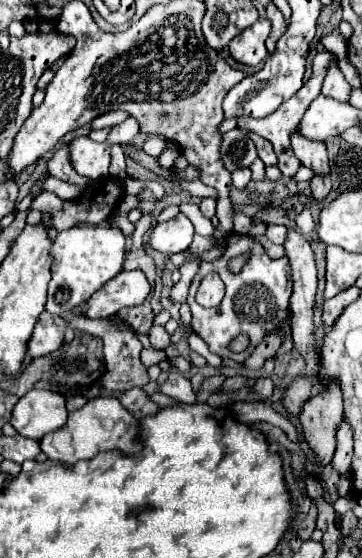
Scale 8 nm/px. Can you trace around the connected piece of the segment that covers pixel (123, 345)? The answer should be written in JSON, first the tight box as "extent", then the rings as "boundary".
{"extent":[62,313,148,391],"boundary":[[[62,313],[64,321],[76,329],[76,331],[86,331],[90,335],[96,335],[104,341],[104,357],[106,357],[106,373],[102,375],[102,385],[108,391],[128,391],[132,387],[144,387],[148,383],[148,375],[146,375],[146,367],[140,361],[140,351],[142,351],[142,343],[140,343],[137,334],[132,329],[118,329],[112,327],[106,319],[88,319],[88,317],[76,317],[72,313]]]}

